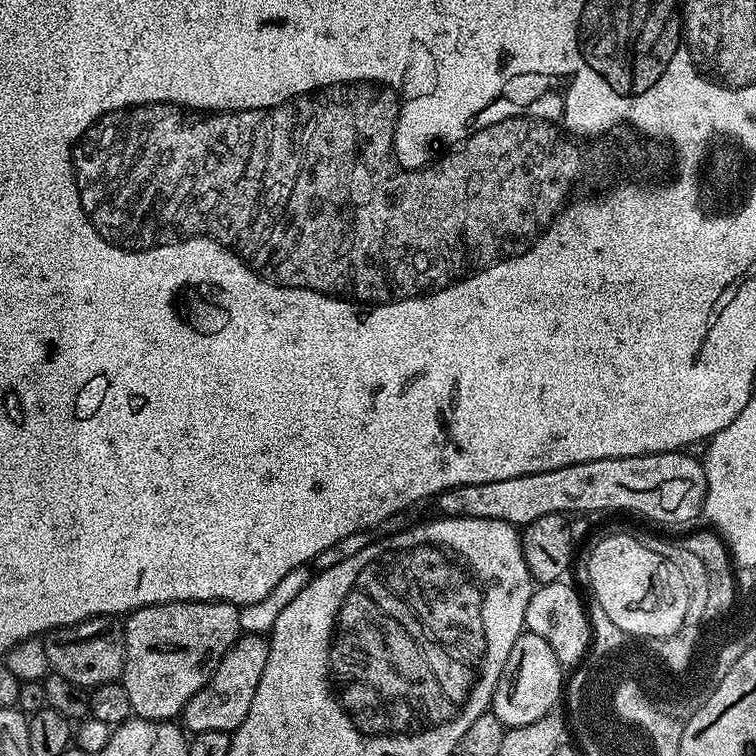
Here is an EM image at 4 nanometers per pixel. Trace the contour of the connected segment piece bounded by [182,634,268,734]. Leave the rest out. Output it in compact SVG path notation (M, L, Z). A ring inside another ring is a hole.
M241 634L230 650L226 650L212 677L190 698L190 702L186 702L182 713L183 727L192 734L206 730L235 732L238 726L242 726L242 718L246 718L250 702L254 702L254 690L258 690L258 682L262 682L267 657L268 640L263 635Z

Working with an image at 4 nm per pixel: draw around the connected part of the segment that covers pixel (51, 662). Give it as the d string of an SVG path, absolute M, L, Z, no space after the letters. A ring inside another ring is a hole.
M90 616L77 624L68 624L65 628L53 628L43 637L46 646L48 667L62 678L66 678L77 689L91 690L100 684L119 681L124 674L124 629L119 619L111 616Z

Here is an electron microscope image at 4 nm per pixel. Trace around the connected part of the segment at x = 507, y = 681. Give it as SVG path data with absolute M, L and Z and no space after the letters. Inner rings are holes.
M525 630L514 646L510 646L510 654L506 654L506 664L502 666L502 674L498 674L498 684L494 686L490 711L500 719L505 729L538 722L538 718L557 707L556 703L561 703L565 684L566 672L558 658L554 658L554 650L550 650L538 634Z

